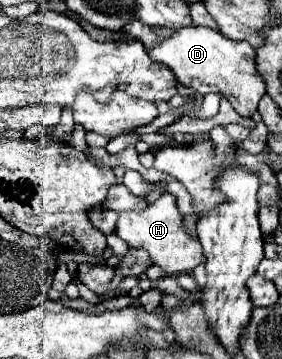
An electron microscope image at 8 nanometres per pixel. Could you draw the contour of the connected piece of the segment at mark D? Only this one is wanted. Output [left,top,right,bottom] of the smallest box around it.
[123,23,265,117]

